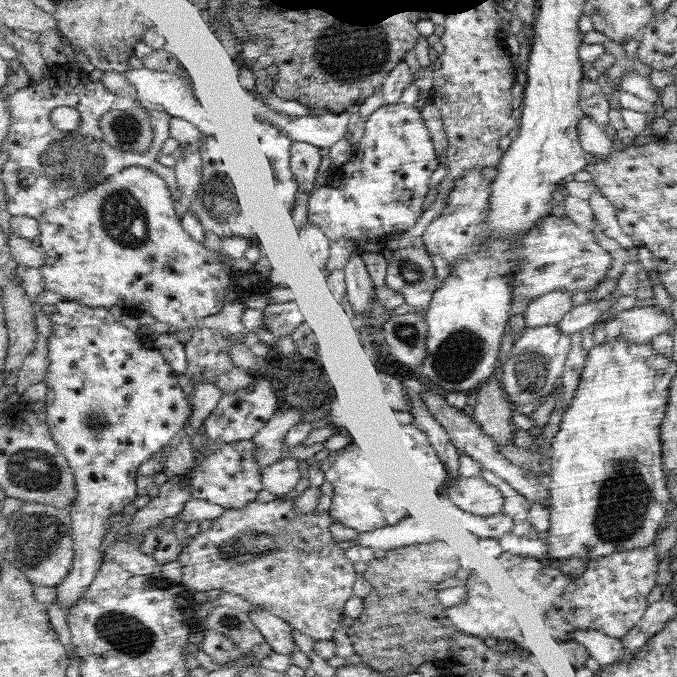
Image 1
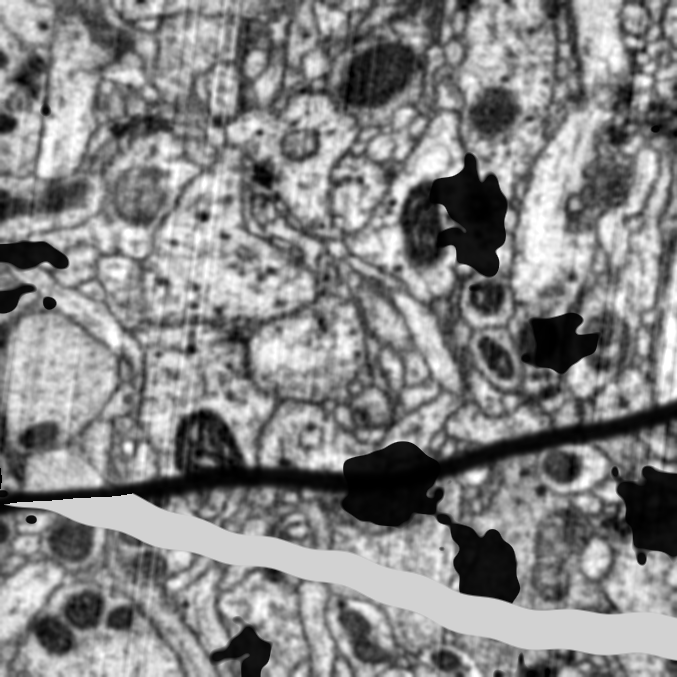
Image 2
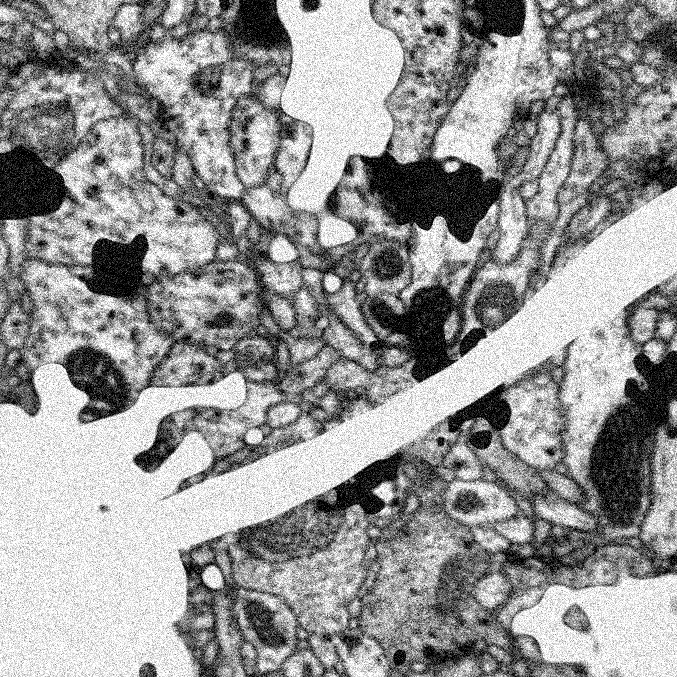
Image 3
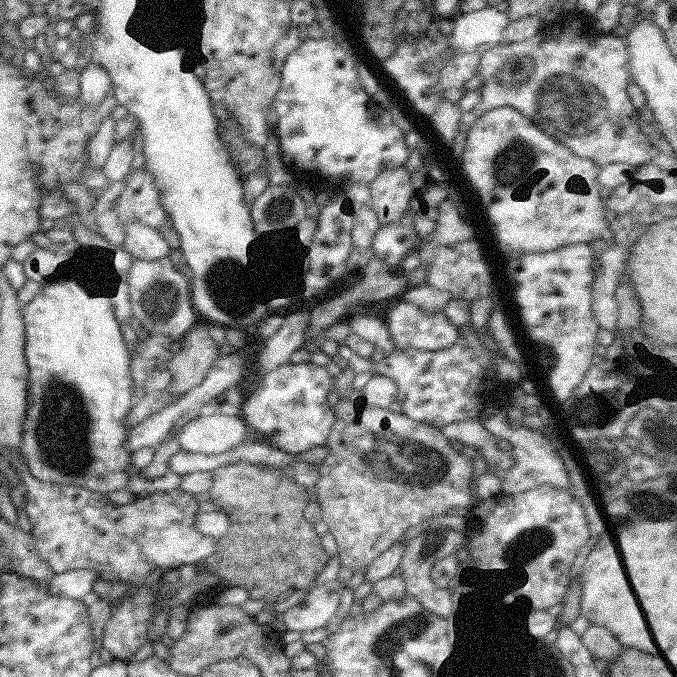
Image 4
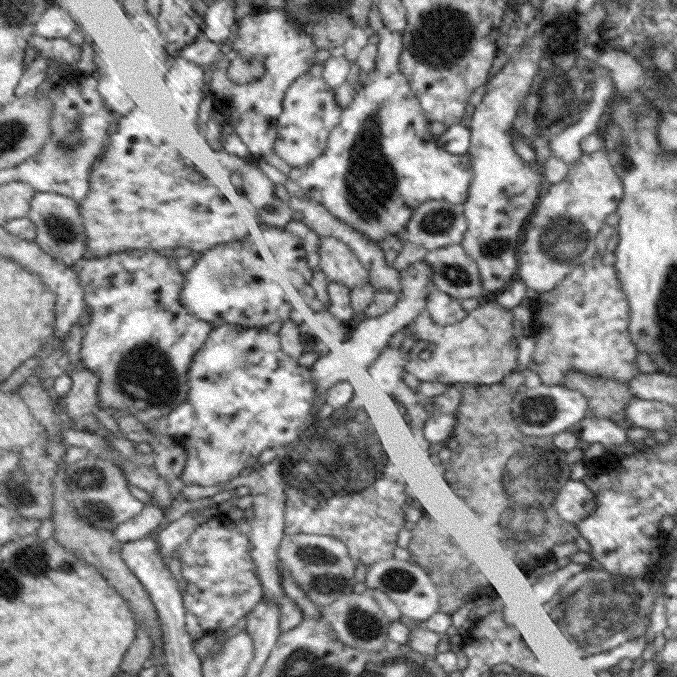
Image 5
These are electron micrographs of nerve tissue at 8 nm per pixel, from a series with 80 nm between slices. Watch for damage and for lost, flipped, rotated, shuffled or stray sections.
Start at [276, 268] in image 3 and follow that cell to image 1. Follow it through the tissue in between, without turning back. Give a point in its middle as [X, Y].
[314, 249]

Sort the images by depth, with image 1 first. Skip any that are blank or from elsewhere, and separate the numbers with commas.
1, 4, 3, 2, 5

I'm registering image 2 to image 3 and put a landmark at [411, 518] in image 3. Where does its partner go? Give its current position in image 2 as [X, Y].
[503, 487]

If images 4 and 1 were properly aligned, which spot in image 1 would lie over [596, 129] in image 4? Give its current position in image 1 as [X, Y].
[47, 184]

